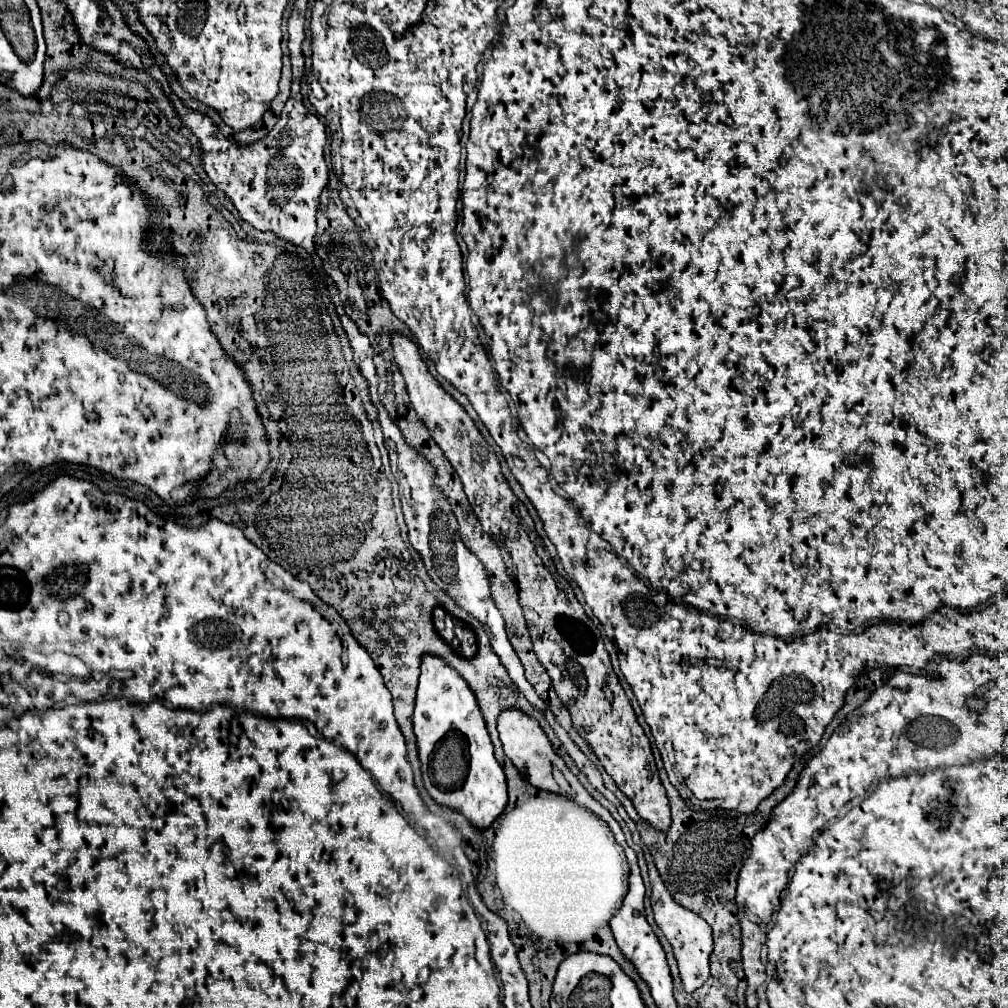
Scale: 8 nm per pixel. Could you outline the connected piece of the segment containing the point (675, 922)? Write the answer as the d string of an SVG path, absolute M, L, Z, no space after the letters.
M643 844L643 852L645 852L645 860L649 864L649 880L651 880L651 906L655 912L655 922L657 926L663 930L665 938L671 942L673 950L675 950L675 958L679 964L679 972L681 972L681 980L683 980L683 988L687 992L695 992L699 990L709 978L711 978L711 954L713 954L713 930L709 928L709 924L697 916L693 910L687 910L685 906L681 906L679 902L675 902L675 898L671 896L671 892L667 890L667 886L663 884L661 874L655 868L653 856L649 852L649 848Z

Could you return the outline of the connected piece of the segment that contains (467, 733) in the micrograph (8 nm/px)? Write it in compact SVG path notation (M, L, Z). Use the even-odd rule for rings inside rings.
M423 654L413 714L423 780L429 794L445 806L465 814L477 828L487 828L505 810L507 782L493 754L483 714L465 678L435 654Z

